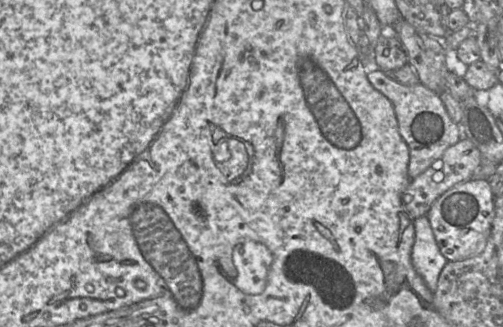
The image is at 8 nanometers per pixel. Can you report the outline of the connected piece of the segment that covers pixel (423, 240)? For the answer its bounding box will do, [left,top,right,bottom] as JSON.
[412,216,448,292]

